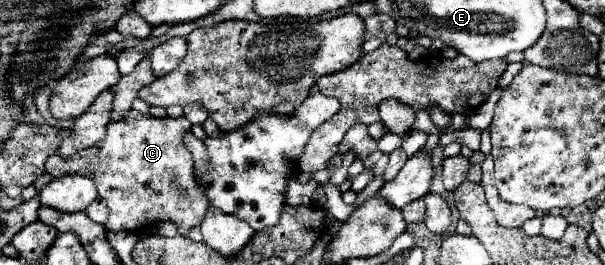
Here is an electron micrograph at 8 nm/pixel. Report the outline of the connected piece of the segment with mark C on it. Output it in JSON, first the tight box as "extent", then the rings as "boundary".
{"extent":[44,110,208,236],"boundary":[[[130,110],[122,120],[118,122],[110,122],[108,124],[108,132],[106,138],[100,140],[96,146],[90,146],[78,154],[74,154],[71,158],[66,156],[50,156],[46,160],[44,172],[50,174],[52,178],[60,178],[66,174],[80,174],[80,176],[88,176],[94,180],[96,188],[98,188],[98,196],[106,200],[108,208],[110,208],[110,216],[108,222],[104,224],[106,230],[110,232],[148,232],[152,226],[156,226],[162,220],[170,220],[176,222],[180,228],[180,234],[186,236],[188,228],[198,226],[202,222],[202,216],[208,210],[206,198],[202,196],[202,192],[198,192],[198,184],[194,184],[194,162],[192,162],[192,154],[188,152],[186,144],[182,142],[184,134],[190,130],[190,122],[180,116],[180,118],[156,118],[152,114],[140,114],[136,110]]]}

